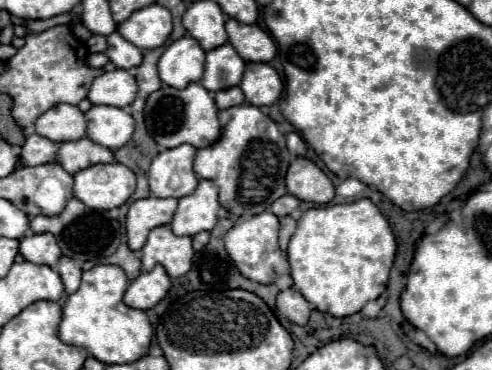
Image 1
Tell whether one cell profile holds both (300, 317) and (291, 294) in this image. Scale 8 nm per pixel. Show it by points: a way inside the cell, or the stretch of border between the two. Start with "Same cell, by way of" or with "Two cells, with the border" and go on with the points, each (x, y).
Same cell, by way of (288, 308)

